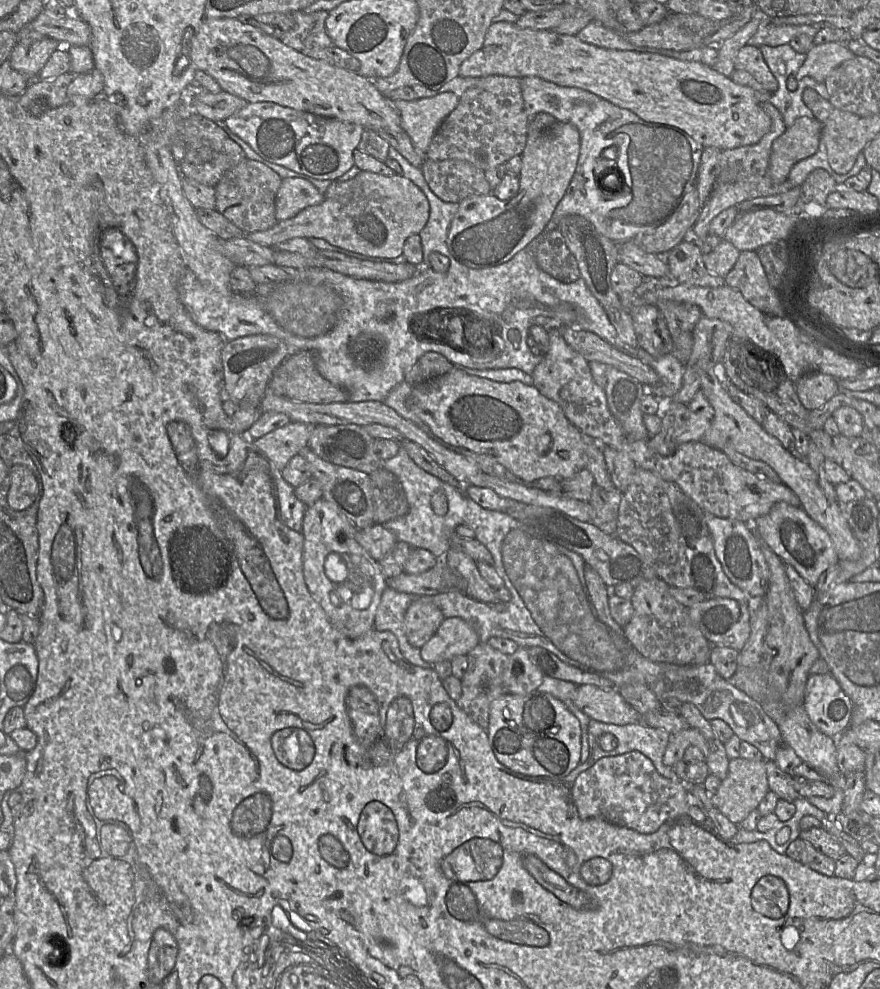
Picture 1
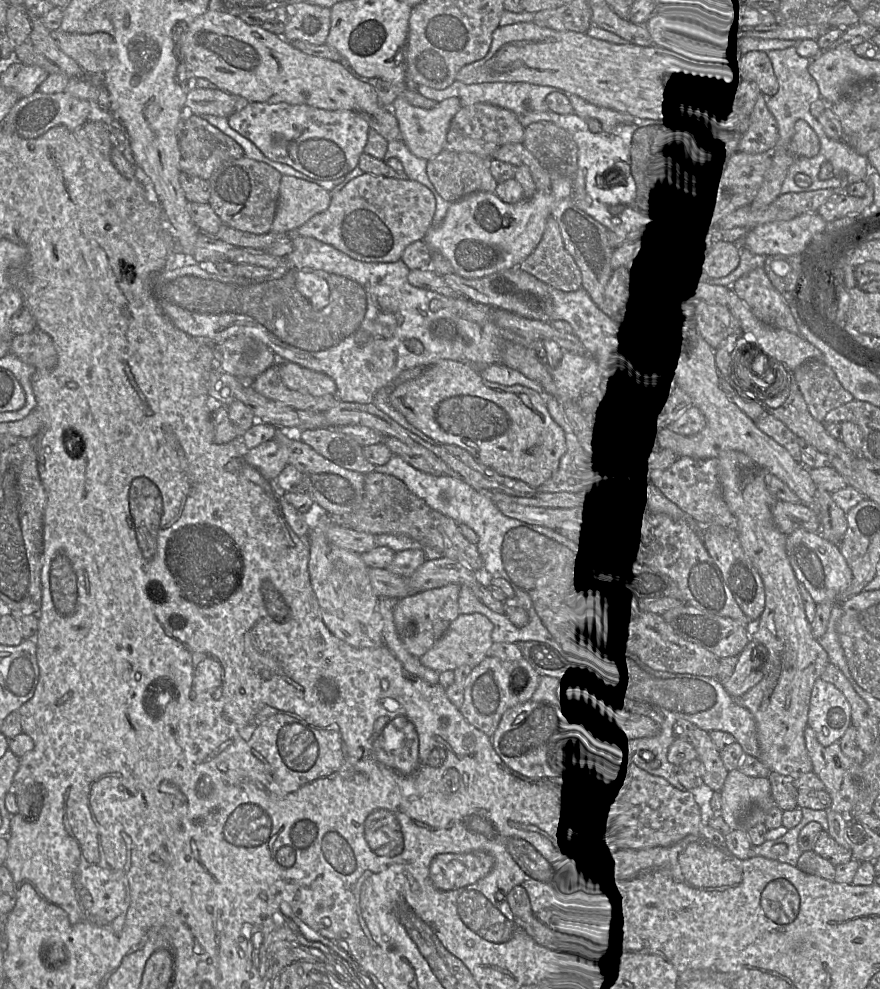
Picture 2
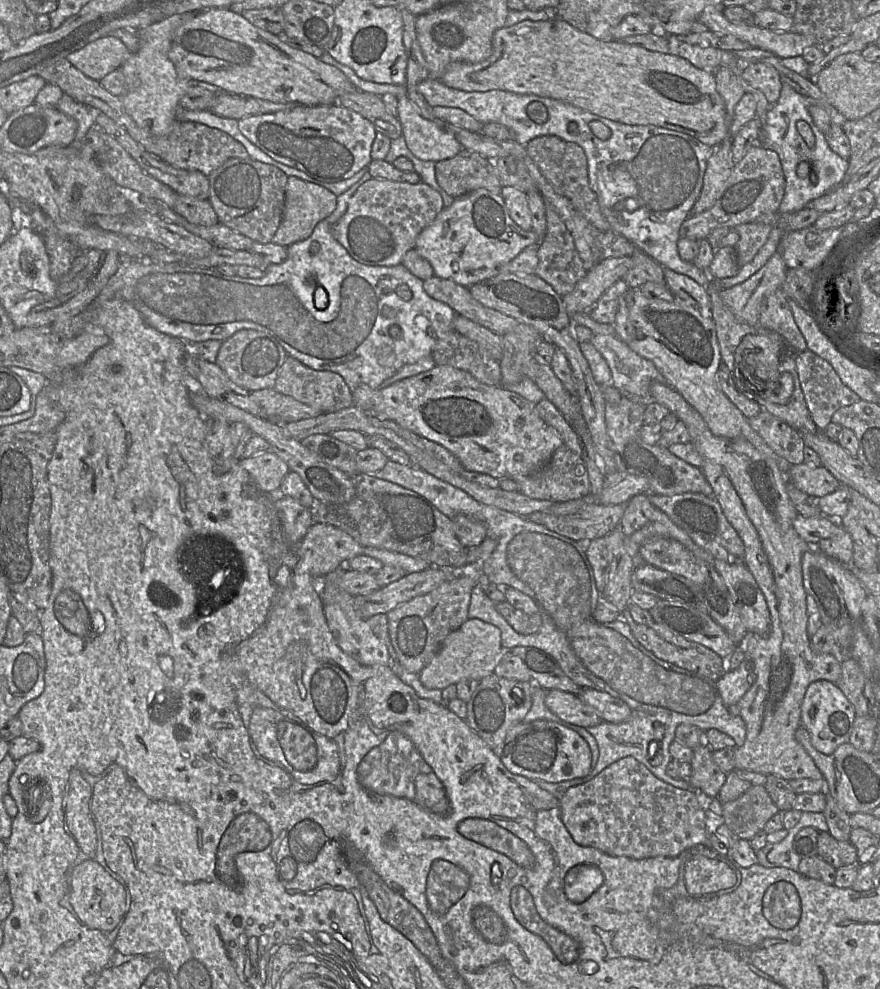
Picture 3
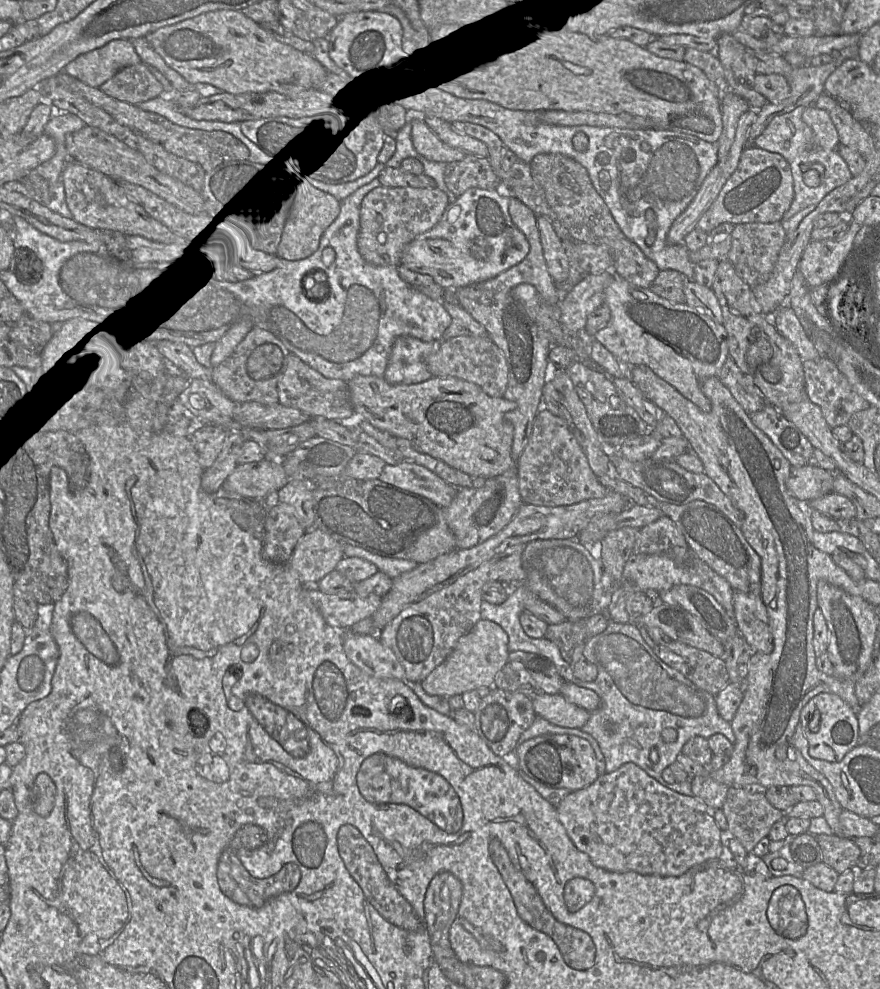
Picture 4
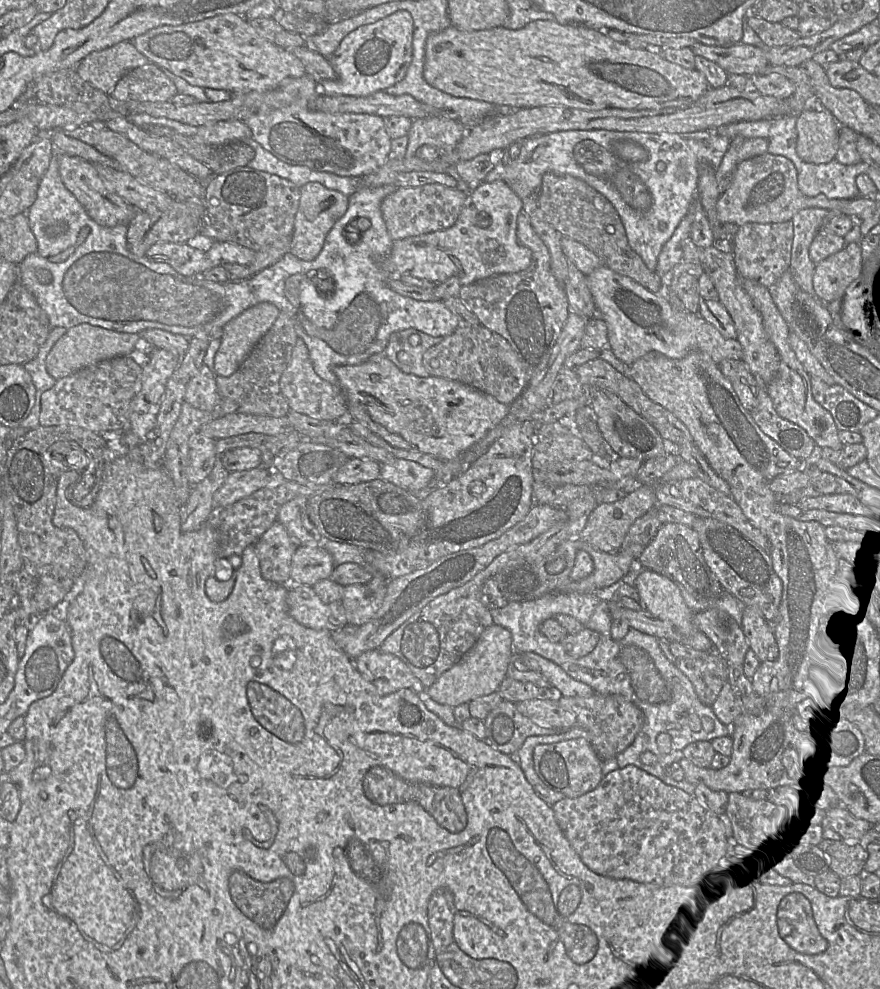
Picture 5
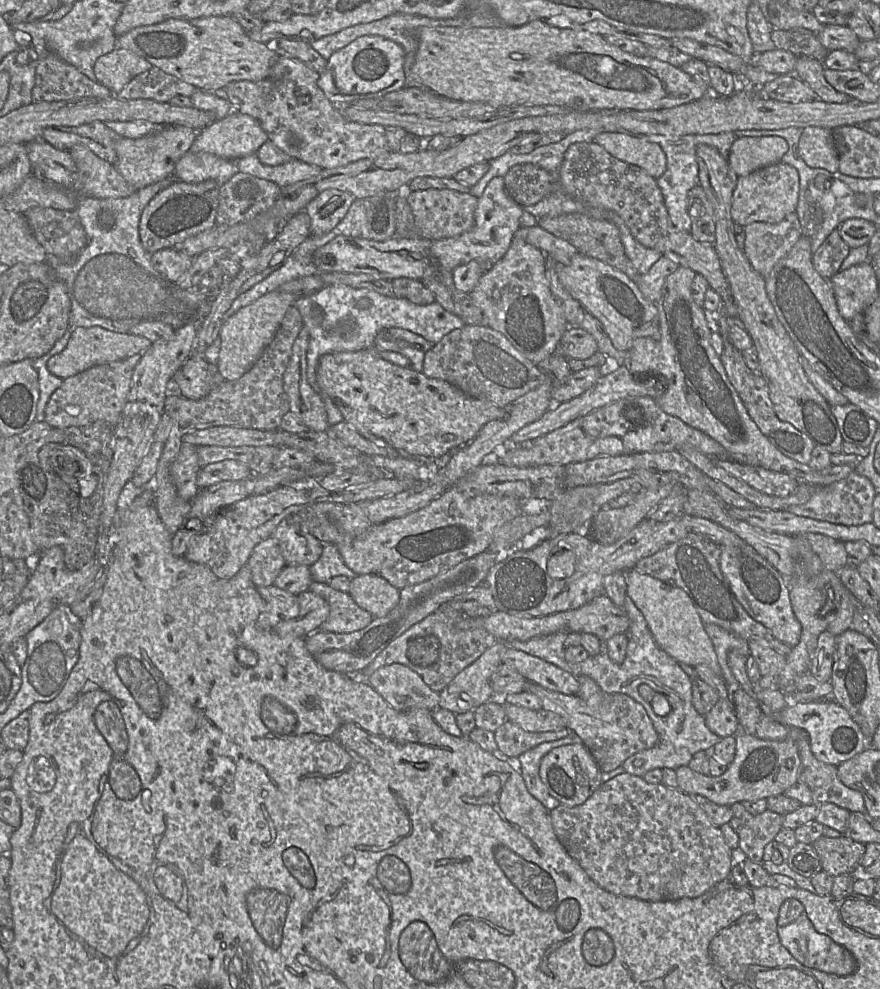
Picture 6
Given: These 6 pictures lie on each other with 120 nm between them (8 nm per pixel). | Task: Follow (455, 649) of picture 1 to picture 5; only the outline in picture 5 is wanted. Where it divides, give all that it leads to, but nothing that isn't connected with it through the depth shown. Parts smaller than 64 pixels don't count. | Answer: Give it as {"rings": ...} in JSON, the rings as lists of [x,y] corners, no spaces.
{"rings":[[[492,624],[482,632],[473,648],[459,662],[425,689],[425,694],[438,703],[454,708],[460,704],[469,703],[477,697],[498,691],[501,682],[506,677],[512,654],[510,632],[502,626]]]}

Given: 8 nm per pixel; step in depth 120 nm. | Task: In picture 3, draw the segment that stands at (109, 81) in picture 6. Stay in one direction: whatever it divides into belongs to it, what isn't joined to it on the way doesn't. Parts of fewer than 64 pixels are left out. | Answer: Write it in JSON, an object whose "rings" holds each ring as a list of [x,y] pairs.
{"rings":[[[107,35],[69,54],[66,60],[87,77],[100,81],[119,69],[130,55],[120,39]]]}

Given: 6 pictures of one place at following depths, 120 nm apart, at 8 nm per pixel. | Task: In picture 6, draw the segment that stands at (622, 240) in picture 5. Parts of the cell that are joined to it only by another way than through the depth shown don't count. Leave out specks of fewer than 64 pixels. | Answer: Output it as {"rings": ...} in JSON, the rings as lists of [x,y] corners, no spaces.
{"rings":[[[571,213],[540,218],[536,225],[569,242],[577,249],[578,254],[597,259],[625,273],[633,281],[639,276],[625,254],[618,227],[609,220],[592,218],[583,213]]]}

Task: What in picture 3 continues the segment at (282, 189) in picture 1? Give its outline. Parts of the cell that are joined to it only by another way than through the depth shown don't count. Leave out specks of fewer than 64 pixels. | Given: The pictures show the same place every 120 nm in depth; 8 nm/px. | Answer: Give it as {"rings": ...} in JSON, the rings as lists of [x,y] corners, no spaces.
{"rings":[[[288,177],[281,223],[271,242],[288,247],[306,240],[312,234],[315,226],[328,217],[336,206],[337,197],[329,190],[296,177]]]}

